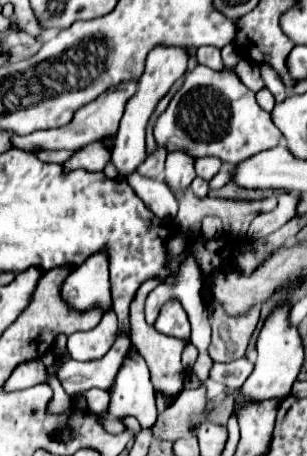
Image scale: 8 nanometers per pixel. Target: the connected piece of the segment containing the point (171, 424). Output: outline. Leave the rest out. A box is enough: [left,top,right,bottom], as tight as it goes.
[153,386,209,440]

